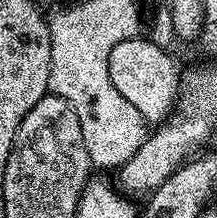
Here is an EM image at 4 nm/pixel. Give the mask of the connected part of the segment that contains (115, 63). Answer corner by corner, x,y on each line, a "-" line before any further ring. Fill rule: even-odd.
131,38
112,46
112,54
108,58
108,74
112,78
112,86
120,90
136,110
142,112
147,122
162,122
170,116
180,93
180,72
178,64
158,44
143,38

